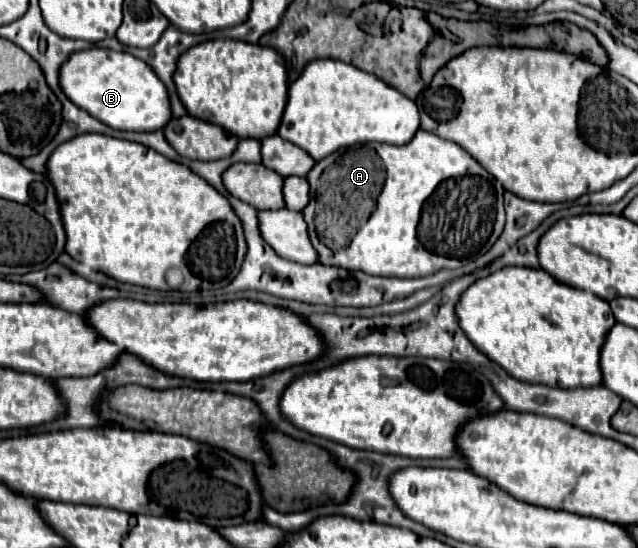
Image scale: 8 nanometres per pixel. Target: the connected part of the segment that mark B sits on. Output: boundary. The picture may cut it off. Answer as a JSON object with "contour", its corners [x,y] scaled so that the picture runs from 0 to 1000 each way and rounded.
{"contour":[[[163,88],[116,95],[94,124],[94,153],[119,193],[129,193],[138,208],[182,237],[254,237],[270,212],[263,164],[254,146],[226,109],[201,95]]]}

